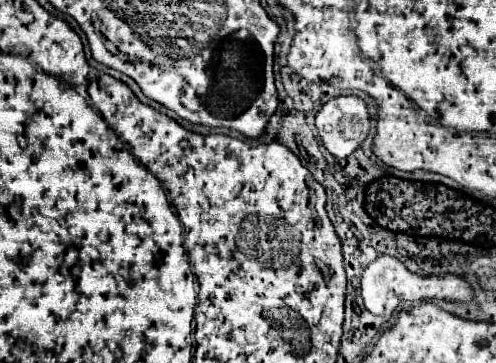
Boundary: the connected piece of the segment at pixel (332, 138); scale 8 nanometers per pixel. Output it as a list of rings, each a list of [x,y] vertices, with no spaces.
[[[358,96],[332,98],[316,114],[316,128],[326,150],[334,158],[346,158],[368,136],[368,108]]]

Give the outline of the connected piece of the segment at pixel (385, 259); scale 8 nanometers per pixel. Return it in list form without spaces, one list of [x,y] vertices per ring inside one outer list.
[[[378,256],[374,262],[368,264],[368,268],[362,274],[360,294],[362,294],[366,310],[376,316],[384,316],[384,318],[390,318],[394,314],[394,310],[400,306],[400,302],[444,298],[444,300],[468,304],[472,300],[472,290],[464,278],[454,276],[454,274],[448,274],[444,278],[442,276],[422,278],[418,274],[412,274],[400,260],[396,260],[392,256]]]

